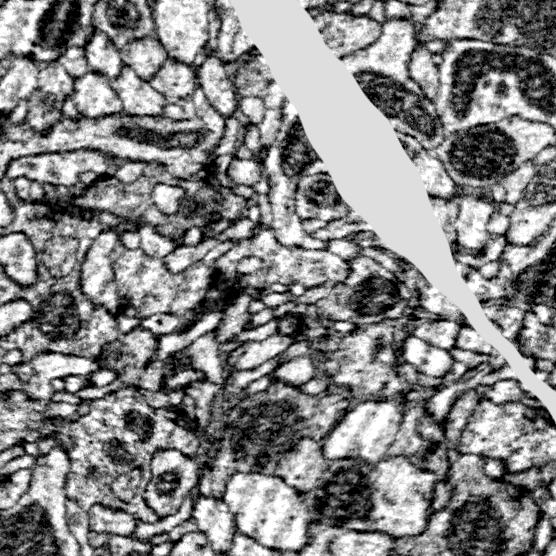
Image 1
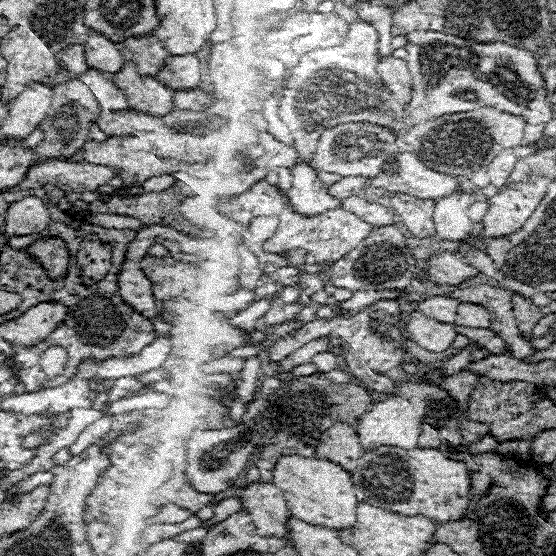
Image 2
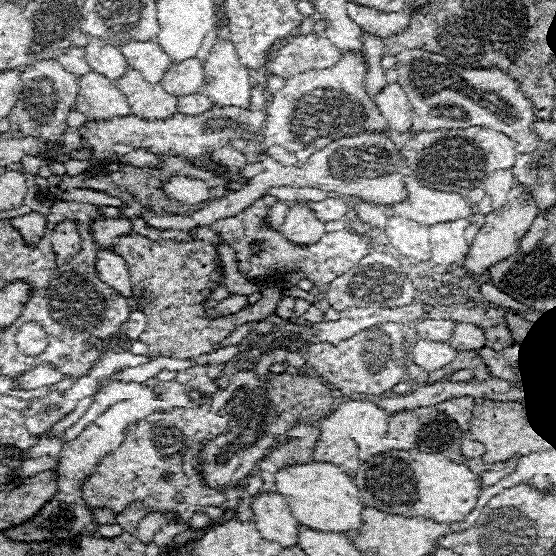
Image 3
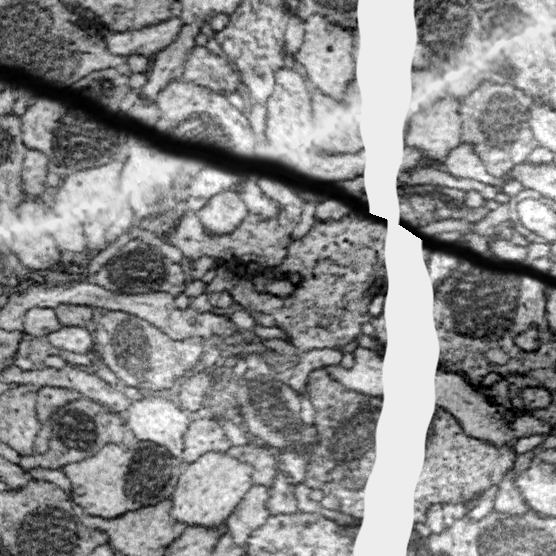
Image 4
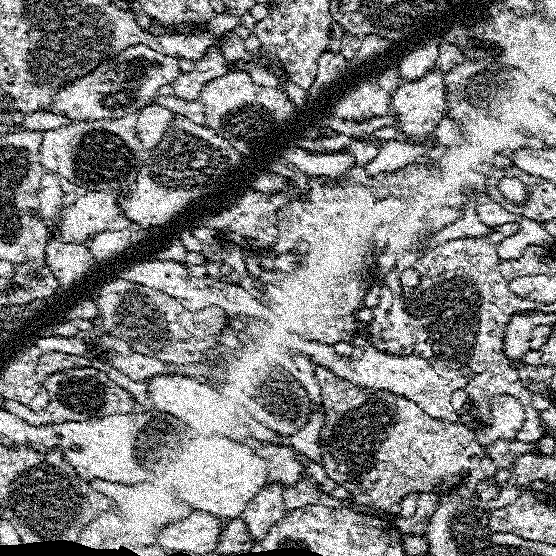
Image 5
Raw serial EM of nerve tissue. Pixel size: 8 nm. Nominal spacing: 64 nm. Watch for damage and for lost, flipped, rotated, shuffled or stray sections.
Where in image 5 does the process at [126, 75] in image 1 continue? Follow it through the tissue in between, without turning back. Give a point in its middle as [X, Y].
[365, 99]

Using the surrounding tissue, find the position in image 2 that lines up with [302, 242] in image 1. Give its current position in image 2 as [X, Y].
[321, 200]

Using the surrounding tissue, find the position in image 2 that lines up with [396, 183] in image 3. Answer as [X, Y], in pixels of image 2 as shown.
[403, 163]

